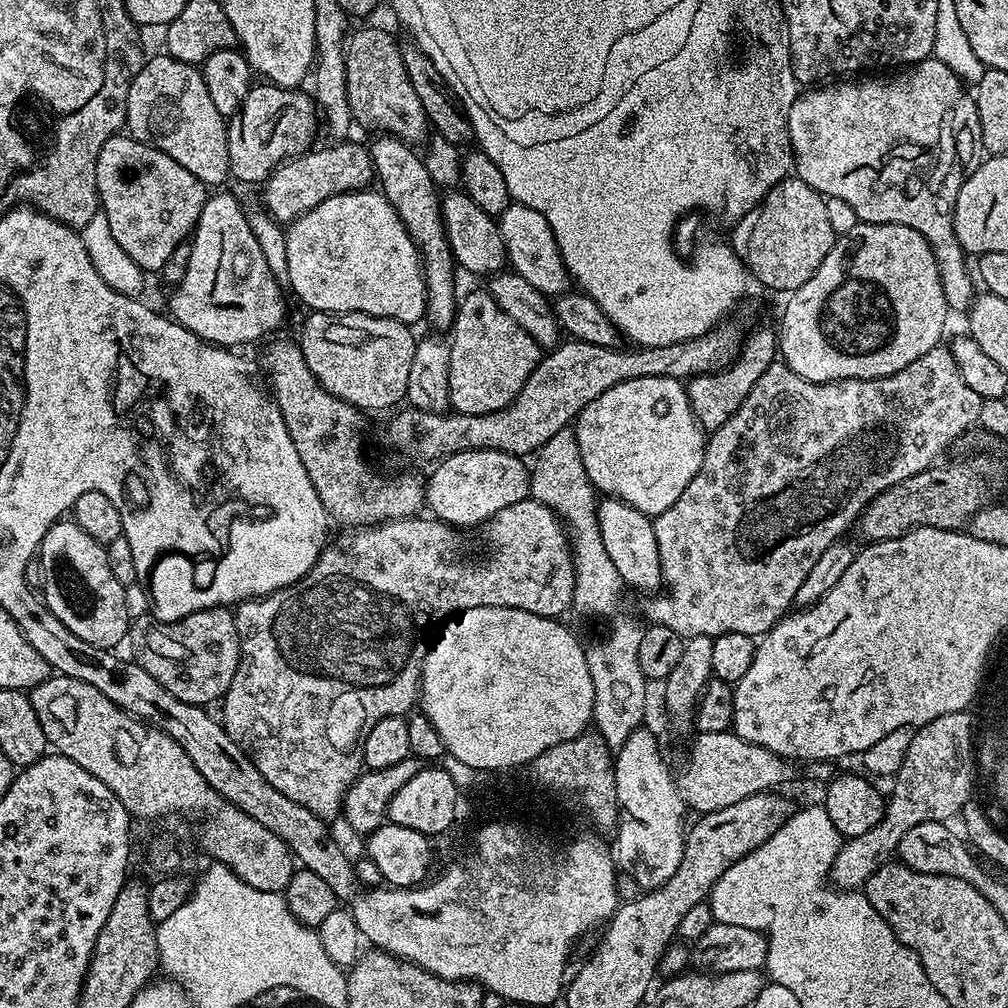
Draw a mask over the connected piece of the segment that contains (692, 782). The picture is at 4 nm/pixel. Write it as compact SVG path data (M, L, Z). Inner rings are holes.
M701 732L695 733L692 745L688 748L688 757L680 764L680 769L675 769L674 781L676 790L685 805L692 808L696 814L722 810L726 806L734 806L734 802L742 802L742 798L750 798L759 792L779 789L779 784L784 784L792 776L793 765L784 757L766 750L762 746L754 746L746 742L735 732Z

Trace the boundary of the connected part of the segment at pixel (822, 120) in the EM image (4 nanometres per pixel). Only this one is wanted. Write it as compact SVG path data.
M920 60L897 72L900 72L897 76L888 76L885 80L856 78L853 84L832 82L801 91L794 106L790 106L788 119L794 172L821 196L842 198L854 210L857 221L901 224L918 230L932 247L938 262L942 294L946 294L949 309L964 314L972 307L978 288L970 275L969 257L954 234L954 206L964 177L980 165L984 152L976 102L964 81L941 60Z

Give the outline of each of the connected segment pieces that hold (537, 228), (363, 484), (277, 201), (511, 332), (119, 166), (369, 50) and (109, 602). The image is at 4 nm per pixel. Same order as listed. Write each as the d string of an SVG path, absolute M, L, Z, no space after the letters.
M513 202L498 217L498 223L504 243L504 254L511 271L526 278L530 286L534 286L549 298L561 295L569 287L570 277L564 268L562 254L554 242L554 230L550 230L550 222L546 222L544 215L530 206Z
M295 339L274 341L264 352L264 364L272 375L270 395L282 410L282 418L286 422L286 430L290 430L294 450L298 450L298 458L302 458L302 466L306 466L306 474L310 474L310 482L314 482L318 498L322 498L322 506L335 523L337 520L340 524L348 524L344 526L367 526L385 520L404 520L408 516L417 515L425 507L426 484L423 479L419 480L416 476L392 476L389 480L379 480L368 469L367 462L360 457L361 409L335 396L314 378Z
M332 142L328 144L329 148L317 147L315 150L303 152L293 160L285 160L268 175L262 184L265 204L263 207L277 224L287 226L302 214L314 210L314 206L318 206L318 202L326 198L343 192L358 192L373 183L371 151L365 145L363 148L360 144L348 143Z
M487 290L459 297L450 329L449 405L462 414L490 414L502 410L522 390L526 378L538 366L539 344L494 302Z
M127 134L111 136L102 150L98 150L96 189L100 195L101 209L106 214L106 222L110 222L110 234L118 238L118 246L122 246L122 250L126 250L126 254L130 254L130 258L134 258L134 262L148 274L159 273L176 247L193 235L202 214L202 206L210 195L205 184L194 178L186 166L178 166L170 154L153 143L144 144Z
M360 28L347 37L344 45L345 86L349 100L351 119L364 128L373 128L373 133L397 136L405 143L416 146L427 141L430 125L418 102L418 93L414 90L410 77L406 75L406 66L402 62L400 44L384 28Z
M61 518L42 538L38 549L38 563L42 566L44 582L42 585L42 599L58 618L82 642L92 644L95 648L105 650L115 649L115 644L125 643L130 627L130 615L128 616L128 600L124 597L125 585L114 578L114 573L110 571L110 562L106 562L106 547L99 544L82 526L78 526L71 518Z

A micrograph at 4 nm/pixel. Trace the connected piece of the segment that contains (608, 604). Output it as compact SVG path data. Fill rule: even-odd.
M568 425L558 430L553 438L537 451L535 462L532 462L529 471L529 495L531 499L542 502L545 506L555 512L565 524L569 533L572 545L572 557L575 562L575 588L572 595L573 613L578 614L600 614L610 615L612 624L608 634L602 640L591 644L585 649L587 670L590 672L590 680L594 687L594 706L592 707L593 727L595 731L607 742L609 748L615 750L620 748L622 743L636 728L643 725L644 714L646 712L646 687L648 681L642 674L641 666L638 661L638 647L642 640L643 625L638 624L625 610L624 592L626 585L618 570L615 569L614 562L607 555L606 546L601 540L601 528L597 520L598 494L589 481L586 468L582 463L581 450L578 449L576 431Z

